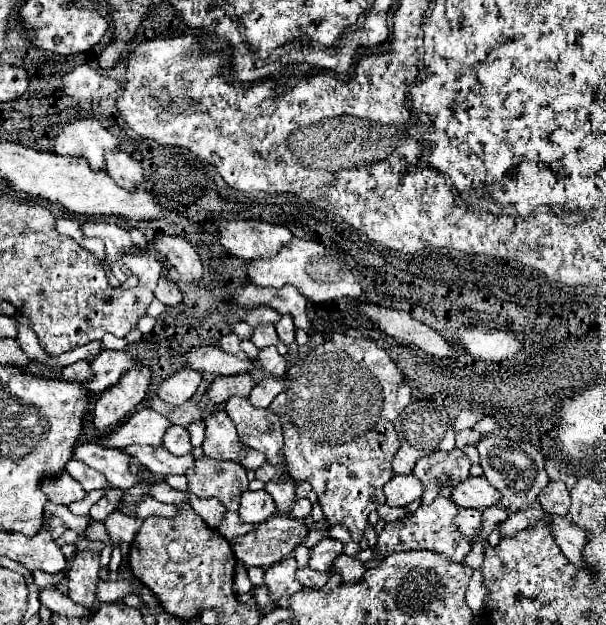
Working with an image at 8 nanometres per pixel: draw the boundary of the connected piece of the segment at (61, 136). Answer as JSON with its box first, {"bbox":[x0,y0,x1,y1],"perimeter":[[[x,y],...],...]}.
{"bbox":[54,118,118,170],"perimeter":[[[76,118],[56,134],[54,138],[54,152],[60,156],[82,156],[90,162],[92,170],[104,168],[104,152],[114,150],[118,146],[118,140],[102,126],[98,118]]]}

